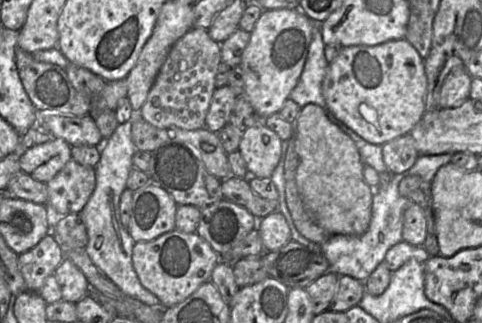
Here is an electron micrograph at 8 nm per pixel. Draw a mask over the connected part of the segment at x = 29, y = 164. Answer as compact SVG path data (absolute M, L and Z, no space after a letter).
M61 138L34 145L20 155L21 171L47 183L72 159L71 150L72 146Z

